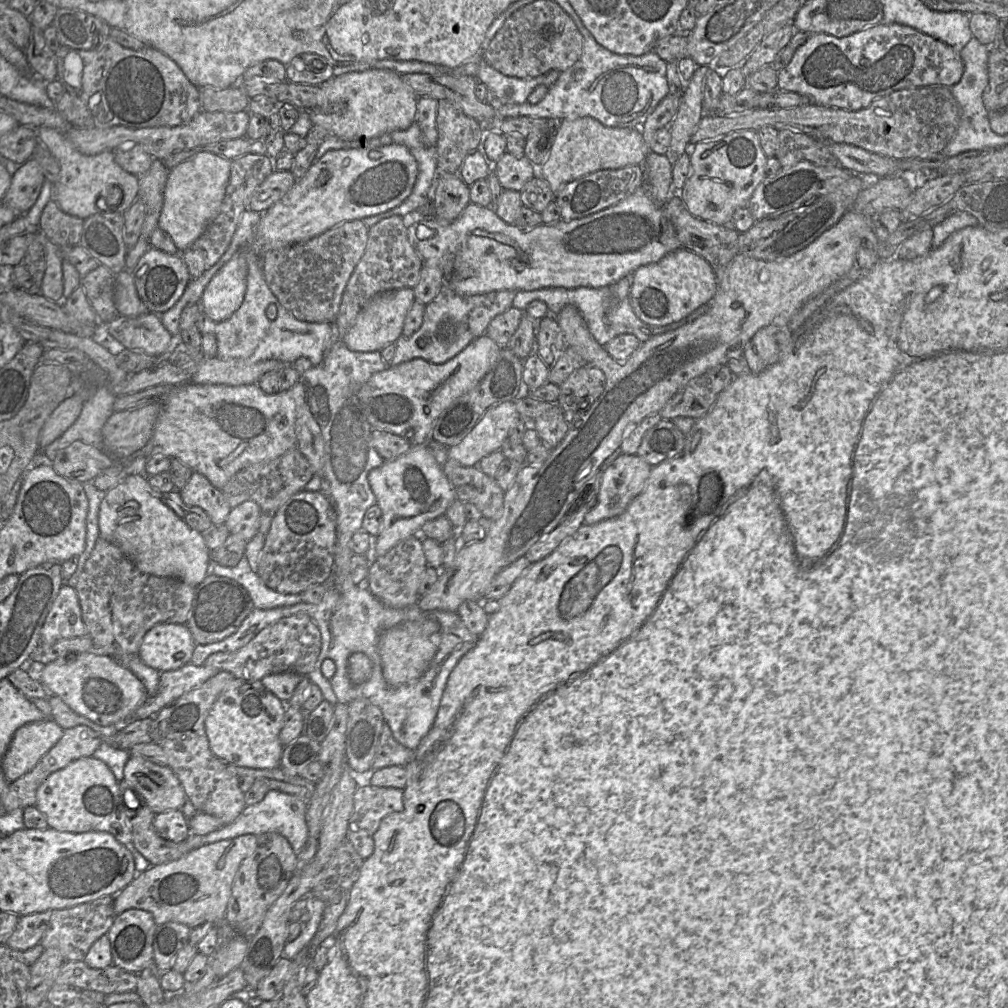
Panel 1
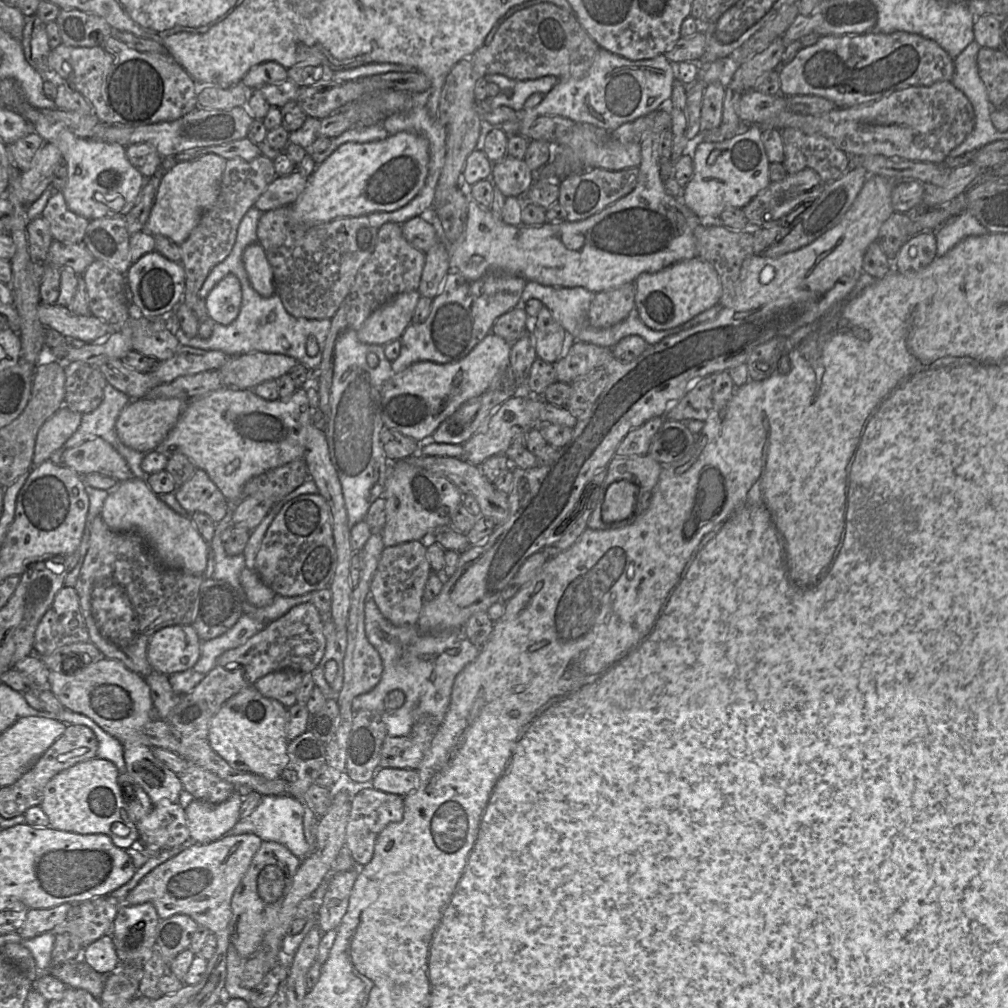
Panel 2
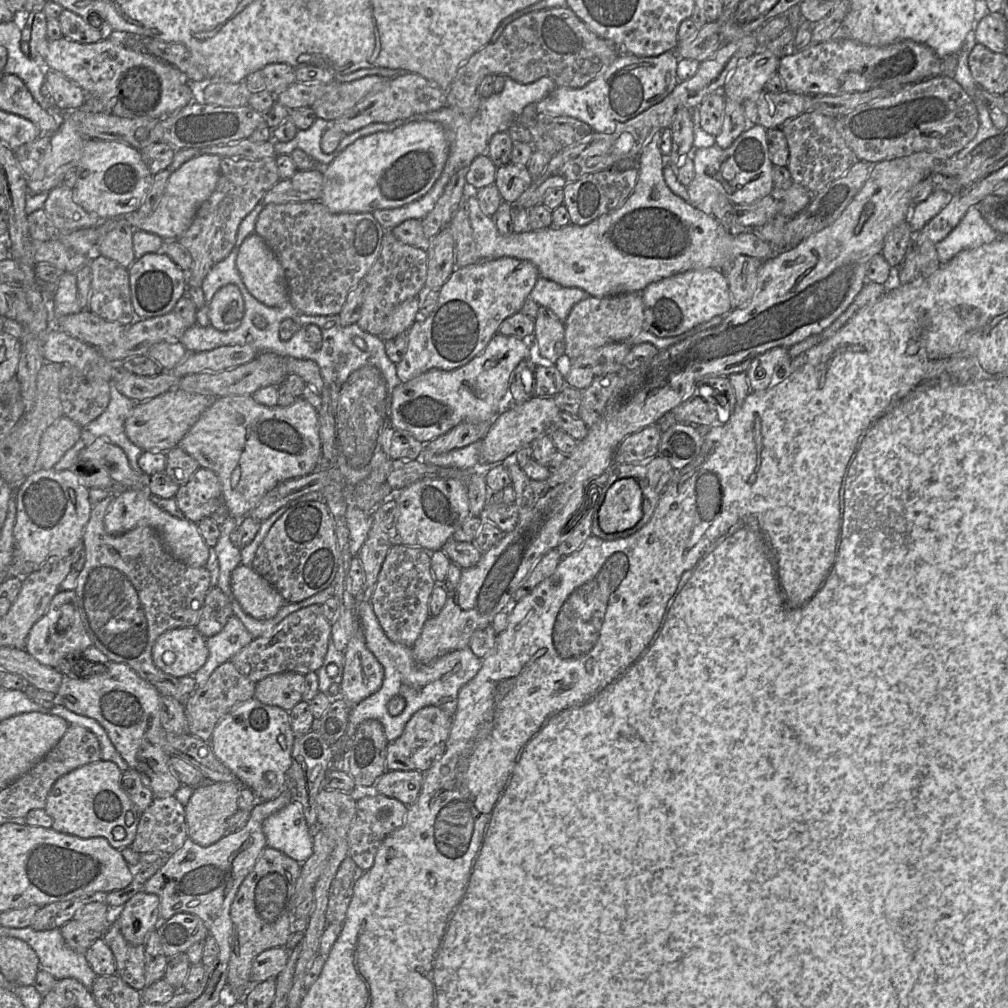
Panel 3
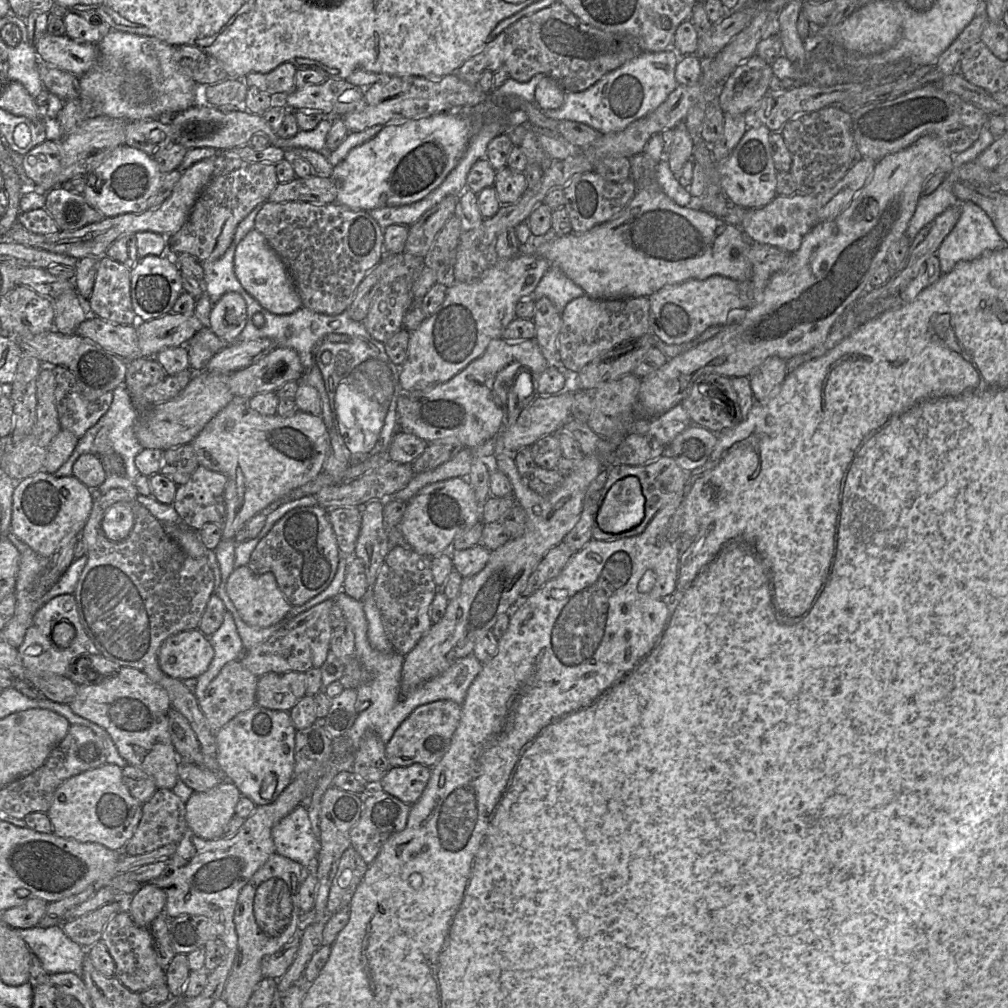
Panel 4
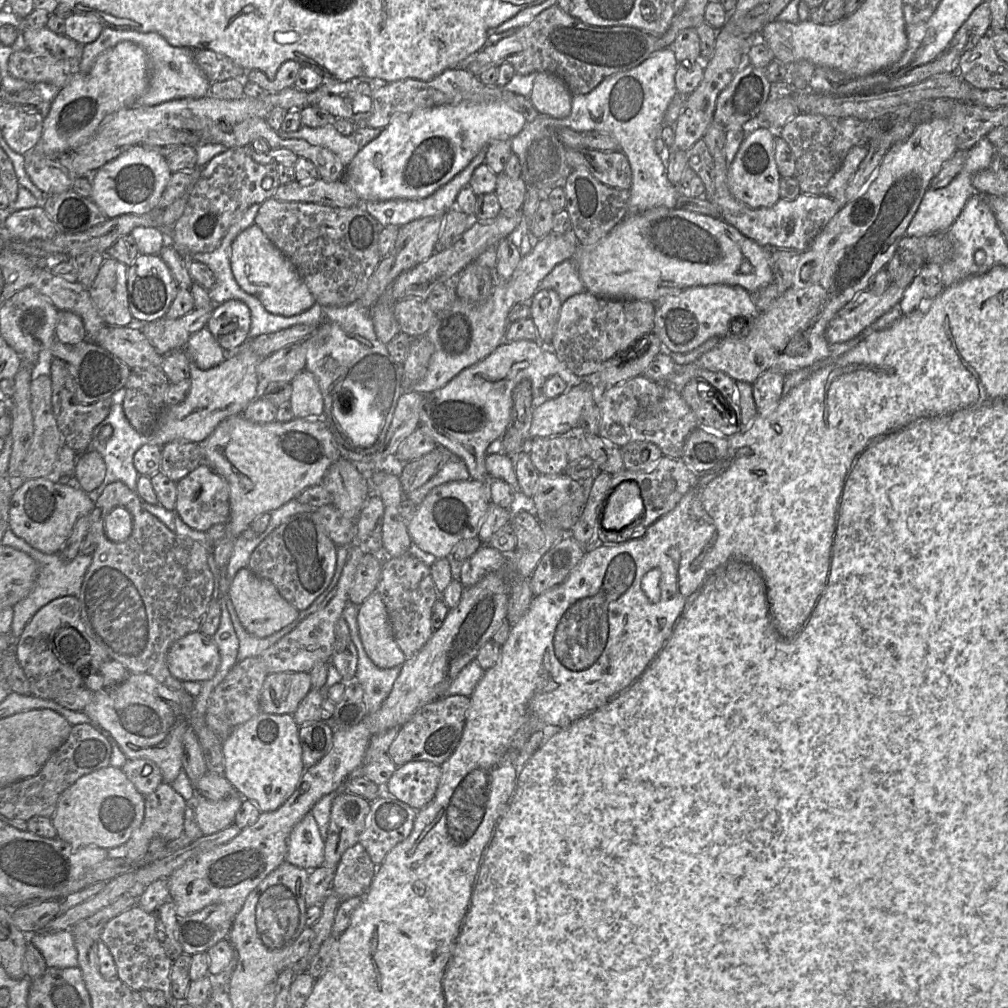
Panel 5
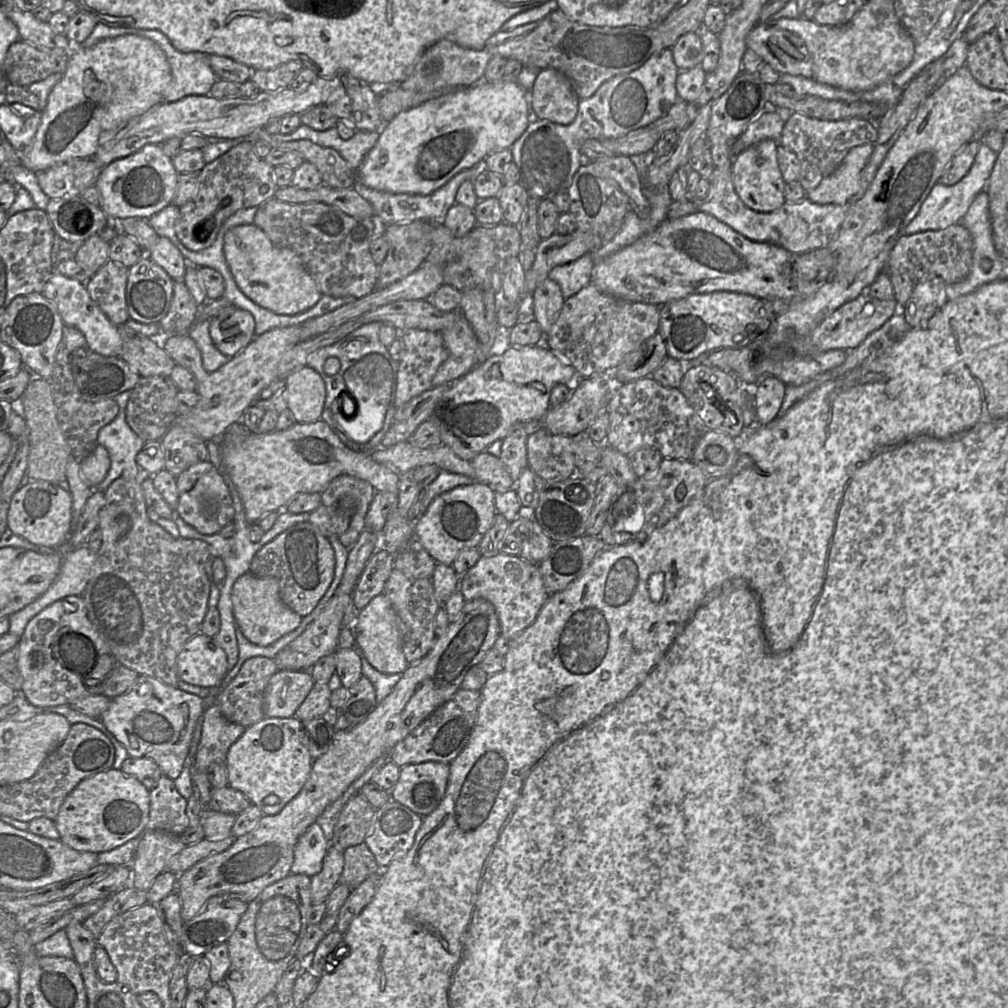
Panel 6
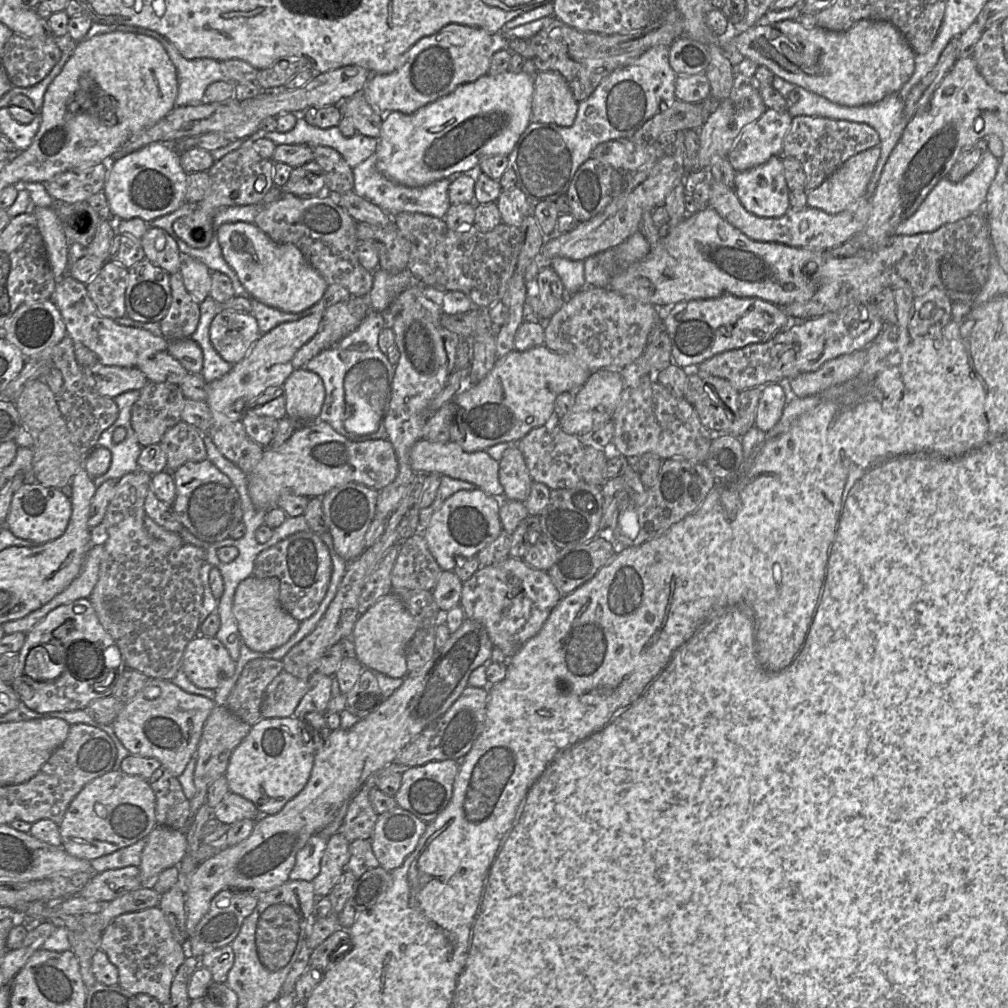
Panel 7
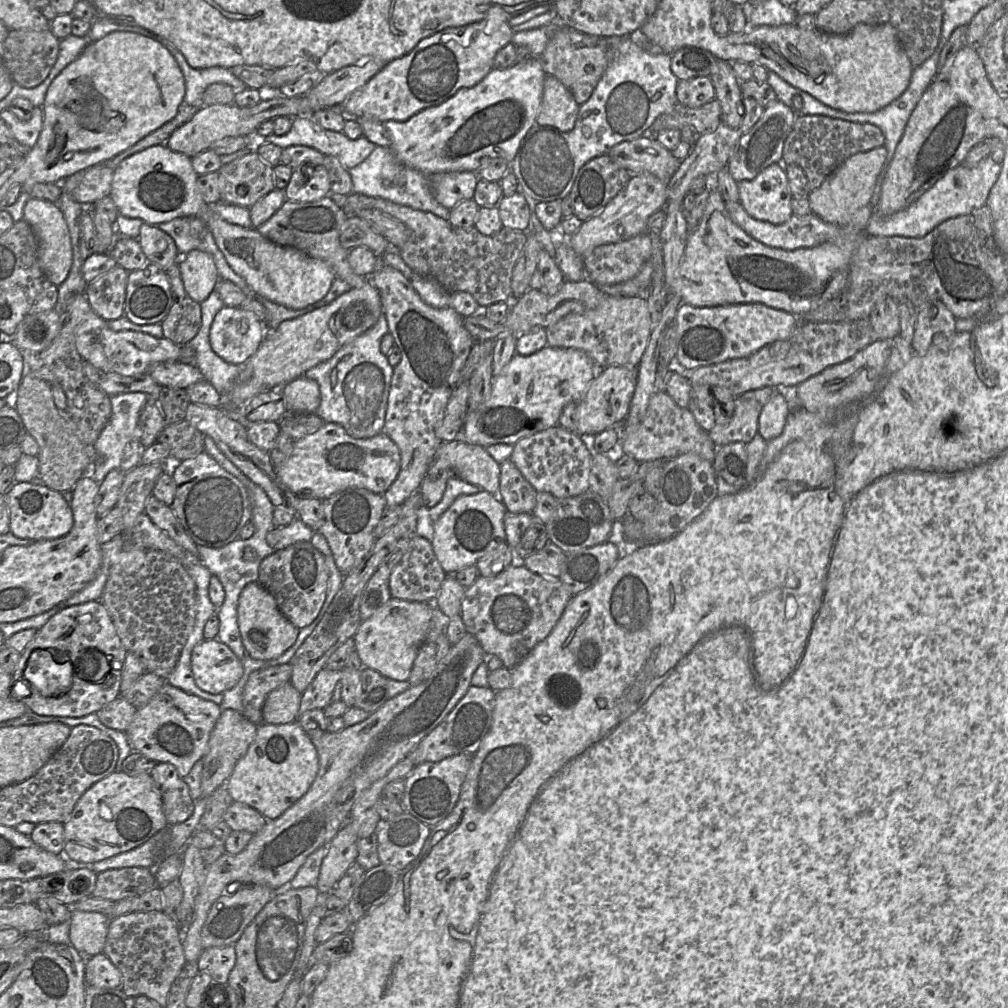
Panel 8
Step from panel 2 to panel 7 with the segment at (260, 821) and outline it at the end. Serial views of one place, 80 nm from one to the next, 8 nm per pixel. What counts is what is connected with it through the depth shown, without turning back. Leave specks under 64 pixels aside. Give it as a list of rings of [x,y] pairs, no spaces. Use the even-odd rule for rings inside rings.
[[[321,833],[314,834],[296,854],[295,865],[289,880],[311,882],[320,872],[320,862],[327,847],[327,840]]]

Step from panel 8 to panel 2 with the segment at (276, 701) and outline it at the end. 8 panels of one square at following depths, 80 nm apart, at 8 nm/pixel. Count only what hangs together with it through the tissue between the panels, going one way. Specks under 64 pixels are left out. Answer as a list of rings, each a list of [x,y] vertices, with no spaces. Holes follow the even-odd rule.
[[[280,670],[267,674],[254,683],[254,687],[266,698],[279,701],[286,708],[297,703],[297,692],[303,673]]]

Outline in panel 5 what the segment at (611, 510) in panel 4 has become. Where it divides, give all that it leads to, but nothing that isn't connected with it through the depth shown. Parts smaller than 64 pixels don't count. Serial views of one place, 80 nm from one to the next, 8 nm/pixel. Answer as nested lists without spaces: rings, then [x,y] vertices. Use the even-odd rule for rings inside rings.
[[[624,481],[607,497],[602,506],[601,526],[609,531],[619,531],[630,526],[644,512],[639,485]]]

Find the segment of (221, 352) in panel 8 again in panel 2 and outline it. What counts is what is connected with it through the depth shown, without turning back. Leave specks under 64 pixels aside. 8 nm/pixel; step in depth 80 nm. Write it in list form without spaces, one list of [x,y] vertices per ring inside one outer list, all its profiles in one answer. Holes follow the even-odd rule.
[[[228,274],[220,280],[205,299],[209,317],[218,324],[229,325],[238,316],[242,303],[239,279]]]

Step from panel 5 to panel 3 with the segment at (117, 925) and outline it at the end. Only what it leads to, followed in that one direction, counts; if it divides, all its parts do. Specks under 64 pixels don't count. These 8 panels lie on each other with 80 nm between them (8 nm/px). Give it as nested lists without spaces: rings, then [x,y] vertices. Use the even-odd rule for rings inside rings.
[[[112,923],[103,935],[116,961],[116,974],[130,987],[142,992],[145,985],[145,945],[132,945],[125,940],[117,924]]]

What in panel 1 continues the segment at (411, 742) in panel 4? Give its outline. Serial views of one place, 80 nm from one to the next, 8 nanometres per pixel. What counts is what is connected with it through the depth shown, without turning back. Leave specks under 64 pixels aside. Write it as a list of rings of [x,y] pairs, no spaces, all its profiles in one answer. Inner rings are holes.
[[[384,721],[372,769],[398,765],[406,766],[413,758],[414,751],[399,743],[393,736],[389,725]]]

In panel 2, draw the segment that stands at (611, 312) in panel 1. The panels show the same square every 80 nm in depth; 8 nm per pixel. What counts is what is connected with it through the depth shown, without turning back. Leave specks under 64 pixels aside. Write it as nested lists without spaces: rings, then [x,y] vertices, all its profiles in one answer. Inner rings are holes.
[[[528,281],[526,287],[523,290],[520,304],[524,307],[524,304],[530,299],[540,300],[545,307],[547,307],[554,318],[563,326],[563,328],[574,338],[576,341],[583,341],[592,343],[602,347],[612,348],[622,338],[629,335],[638,335],[645,339],[649,345],[659,343],[667,336],[676,334],[680,331],[689,329],[705,320],[713,318],[718,314],[722,308],[720,304],[716,304],[709,310],[706,310],[689,321],[671,329],[667,330],[654,330],[649,328],[641,320],[636,308],[634,308],[629,315],[619,323],[607,327],[607,328],[595,328],[590,325],[587,313],[591,302],[595,298],[596,293],[589,291],[583,287],[553,287],[540,284],[538,282]]]

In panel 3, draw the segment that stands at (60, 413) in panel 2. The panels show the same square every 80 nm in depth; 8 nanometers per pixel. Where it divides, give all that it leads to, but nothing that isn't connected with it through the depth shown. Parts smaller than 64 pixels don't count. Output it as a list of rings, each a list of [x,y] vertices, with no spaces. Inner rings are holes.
[[[61,416],[46,429],[40,440],[36,470],[53,469],[54,465],[80,438],[81,427],[66,416]]]

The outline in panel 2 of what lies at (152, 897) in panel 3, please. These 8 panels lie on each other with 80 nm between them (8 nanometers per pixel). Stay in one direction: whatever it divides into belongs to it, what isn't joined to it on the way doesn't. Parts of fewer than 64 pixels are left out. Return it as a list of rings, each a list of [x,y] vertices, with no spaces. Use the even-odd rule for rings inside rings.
[[[149,903],[121,905],[111,937],[121,964],[142,964],[154,951],[160,918]]]

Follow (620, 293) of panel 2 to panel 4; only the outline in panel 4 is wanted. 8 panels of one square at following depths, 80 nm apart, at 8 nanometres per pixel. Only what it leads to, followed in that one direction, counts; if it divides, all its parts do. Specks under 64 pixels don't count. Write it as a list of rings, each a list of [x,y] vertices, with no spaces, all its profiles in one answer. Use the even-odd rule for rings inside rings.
[[[587,294],[570,301],[561,314],[558,356],[567,369],[579,372],[599,355],[614,347],[651,332],[648,297],[595,299]]]

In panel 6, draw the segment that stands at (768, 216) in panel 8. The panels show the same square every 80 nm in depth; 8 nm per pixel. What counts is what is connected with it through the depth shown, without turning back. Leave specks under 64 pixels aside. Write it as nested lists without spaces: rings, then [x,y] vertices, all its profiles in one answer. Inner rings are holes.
[[[762,140],[739,153],[732,162],[732,180],[740,200],[756,212],[769,213],[779,209],[785,202],[785,182],[777,161],[779,141]]]

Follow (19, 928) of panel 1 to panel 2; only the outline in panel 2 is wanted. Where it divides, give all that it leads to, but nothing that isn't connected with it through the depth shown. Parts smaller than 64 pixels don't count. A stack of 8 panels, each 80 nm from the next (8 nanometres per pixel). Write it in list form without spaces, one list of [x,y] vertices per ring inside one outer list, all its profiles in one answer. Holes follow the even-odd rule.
[[[64,903],[53,908],[27,911],[26,921],[18,931],[19,935],[24,939],[31,939],[52,931],[65,920],[72,907],[73,904]]]

